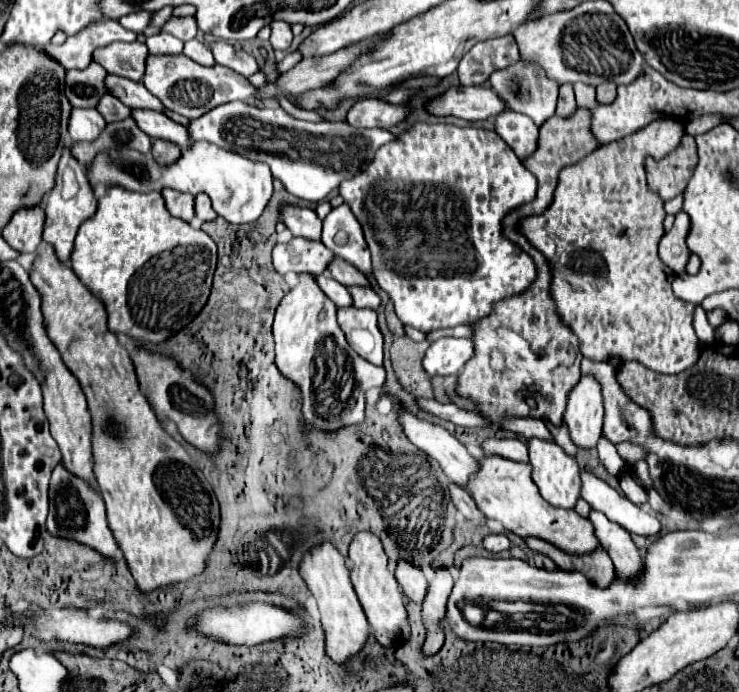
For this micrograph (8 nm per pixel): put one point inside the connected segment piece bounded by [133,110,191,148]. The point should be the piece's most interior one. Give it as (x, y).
(155, 124)

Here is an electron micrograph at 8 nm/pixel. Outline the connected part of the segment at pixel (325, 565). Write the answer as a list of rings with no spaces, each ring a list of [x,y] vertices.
[[[323,540],[317,542],[313,548],[307,550],[307,554],[301,558],[299,574],[305,580],[307,588],[317,600],[319,612],[321,612],[321,624],[327,634],[327,654],[335,662],[347,662],[353,654],[361,650],[361,646],[367,640],[369,622],[365,618],[365,612],[361,610],[361,604],[355,596],[355,590],[349,580],[349,570],[345,566],[345,556],[333,546],[333,542]]]

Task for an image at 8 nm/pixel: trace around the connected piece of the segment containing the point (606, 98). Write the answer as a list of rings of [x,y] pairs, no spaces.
[[[605,82],[601,86],[597,86],[597,100],[599,102],[613,102],[615,100],[615,84],[613,82]]]

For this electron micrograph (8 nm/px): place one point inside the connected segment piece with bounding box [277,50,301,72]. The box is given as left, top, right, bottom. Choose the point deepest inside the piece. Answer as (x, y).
(292, 58)

